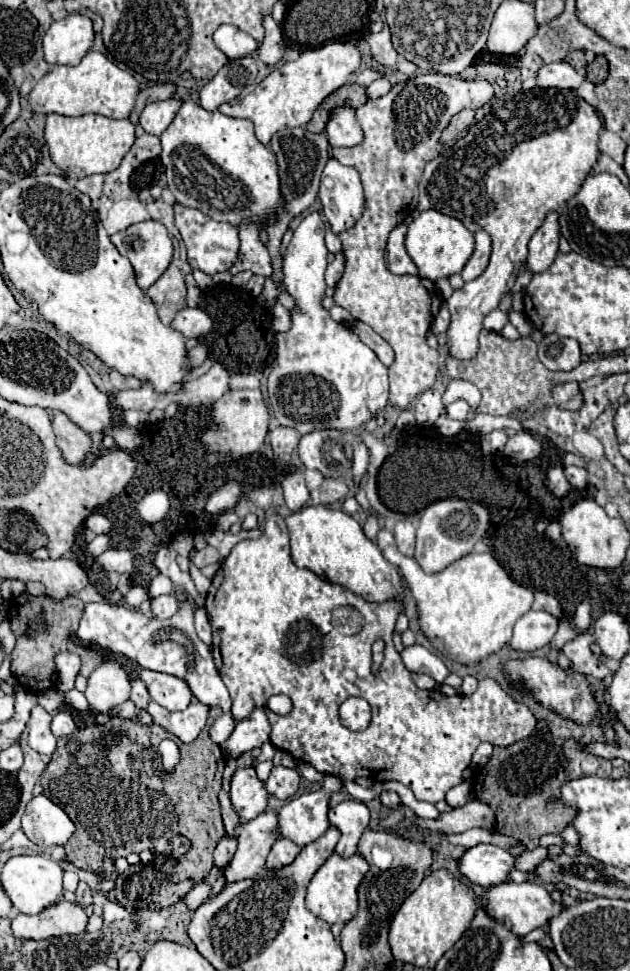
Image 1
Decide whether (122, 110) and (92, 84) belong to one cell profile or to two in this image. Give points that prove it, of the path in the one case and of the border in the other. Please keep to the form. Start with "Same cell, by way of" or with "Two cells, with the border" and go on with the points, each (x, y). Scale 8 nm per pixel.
Same cell, by way of (100, 85)

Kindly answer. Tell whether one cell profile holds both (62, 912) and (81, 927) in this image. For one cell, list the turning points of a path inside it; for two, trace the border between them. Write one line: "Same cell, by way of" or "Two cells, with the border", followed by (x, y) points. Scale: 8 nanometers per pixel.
Same cell, by way of (73, 917)

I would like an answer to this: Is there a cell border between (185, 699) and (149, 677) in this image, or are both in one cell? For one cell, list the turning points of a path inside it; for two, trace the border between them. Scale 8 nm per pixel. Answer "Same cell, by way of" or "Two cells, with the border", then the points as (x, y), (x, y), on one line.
Same cell, by way of (181, 694)

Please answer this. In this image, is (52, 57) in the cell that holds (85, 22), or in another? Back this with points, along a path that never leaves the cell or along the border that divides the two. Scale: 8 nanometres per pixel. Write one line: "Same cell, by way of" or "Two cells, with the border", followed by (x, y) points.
Same cell, by way of (76, 23)

